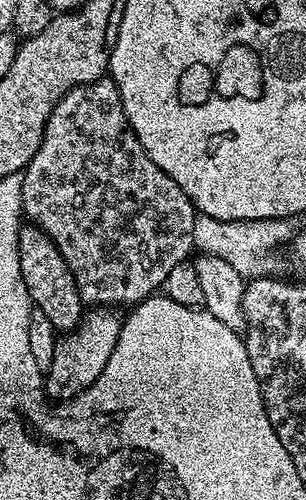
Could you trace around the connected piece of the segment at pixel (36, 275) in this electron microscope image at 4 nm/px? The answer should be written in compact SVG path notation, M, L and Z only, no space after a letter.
M28 222L20 229L18 250L22 262L22 282L26 282L26 290L34 307L42 310L46 318L50 318L50 326L54 326L57 333L67 334L74 331L80 325L80 319L84 317L86 305L80 298L74 274L70 274L66 258L62 258L58 246L54 246L52 239L40 228Z

